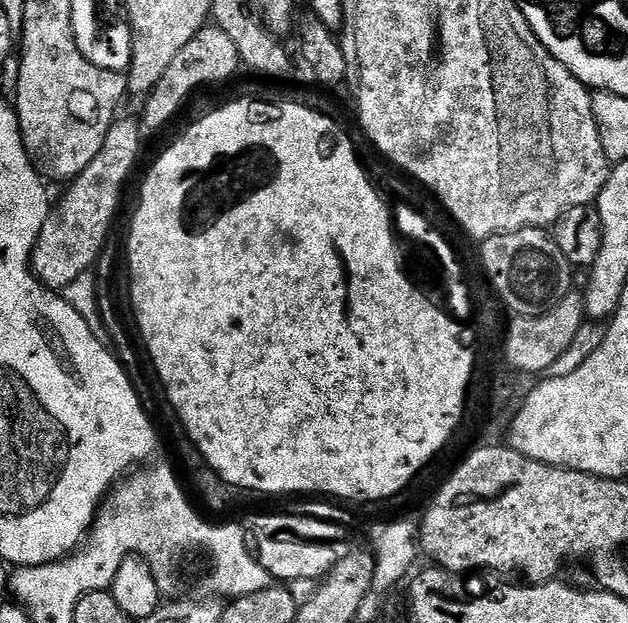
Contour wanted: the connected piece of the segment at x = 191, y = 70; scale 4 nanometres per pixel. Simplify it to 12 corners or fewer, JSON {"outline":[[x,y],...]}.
{"outline":[[204,26],[173,56],[142,121],[161,125],[190,90],[238,72],[237,44]]}

